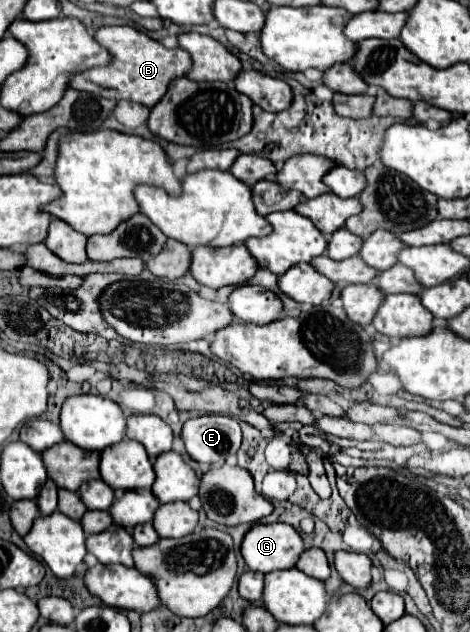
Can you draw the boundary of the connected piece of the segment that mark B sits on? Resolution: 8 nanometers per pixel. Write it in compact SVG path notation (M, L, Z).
M101 27L97 29L95 39L111 51L113 63L75 75L71 79L73 89L81 89L105 99L127 99L145 107L153 107L167 93L169 83L177 77L185 77L191 69L191 55L185 49L167 49L135 27Z

